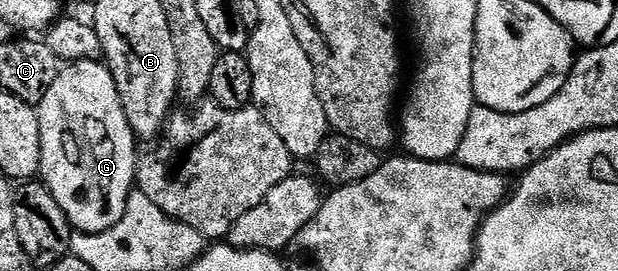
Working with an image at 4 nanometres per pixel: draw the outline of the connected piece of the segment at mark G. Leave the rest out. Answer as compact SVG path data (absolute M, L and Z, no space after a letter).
M76 60L73 64L60 67L37 111L41 122L39 176L53 198L57 198L57 206L61 206L72 229L76 233L104 232L121 222L127 200L136 187L137 137L129 126L129 118L119 101L113 74L106 64L99 60Z

